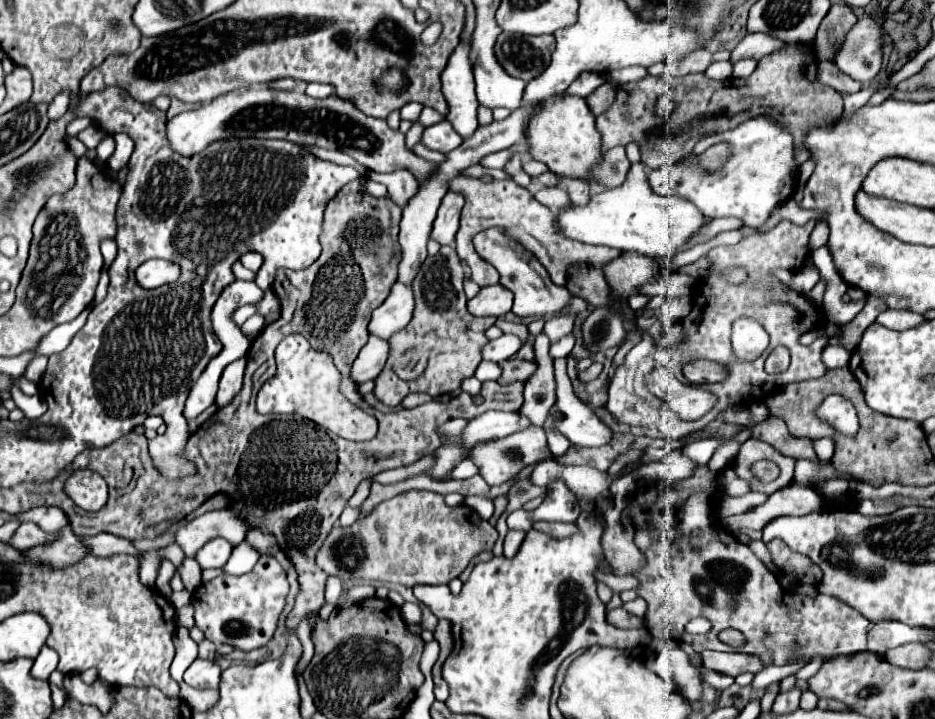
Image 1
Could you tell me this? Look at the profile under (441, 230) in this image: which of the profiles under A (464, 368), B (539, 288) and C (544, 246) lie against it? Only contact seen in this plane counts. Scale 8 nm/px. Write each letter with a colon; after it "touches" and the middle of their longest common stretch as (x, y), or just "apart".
A: touches (448, 245)
B: apart
C: touches (460, 213)

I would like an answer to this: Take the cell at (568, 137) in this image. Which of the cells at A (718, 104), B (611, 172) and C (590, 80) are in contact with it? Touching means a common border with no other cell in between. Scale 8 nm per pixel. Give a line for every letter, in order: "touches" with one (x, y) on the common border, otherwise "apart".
A: touches (599, 133)
B: touches (597, 166)
C: touches (572, 96)

